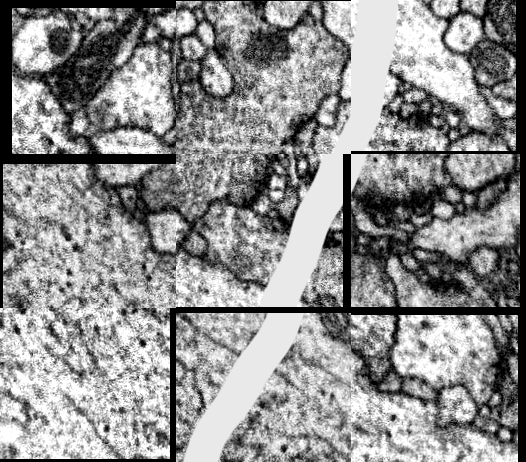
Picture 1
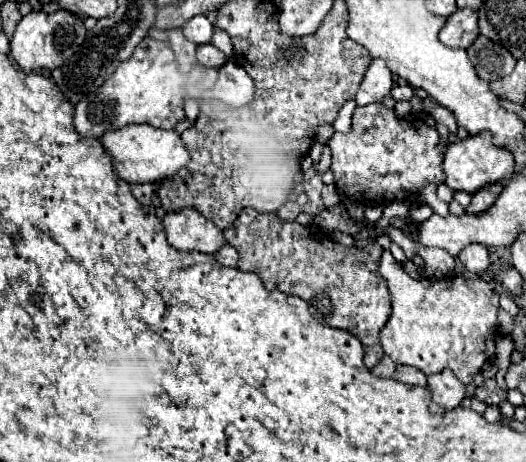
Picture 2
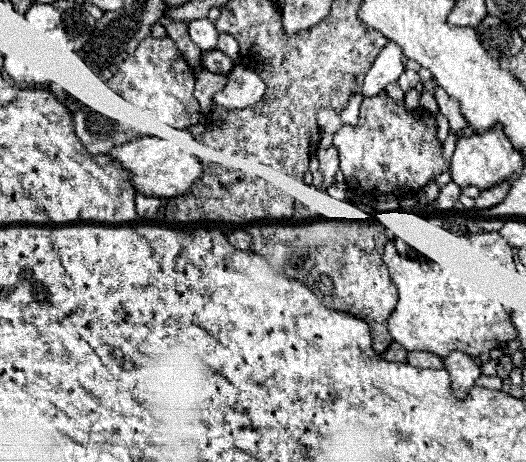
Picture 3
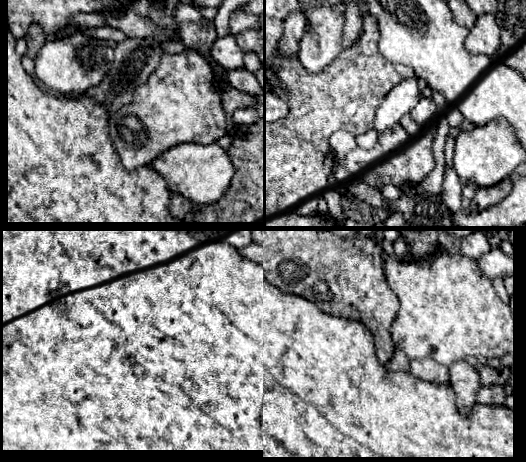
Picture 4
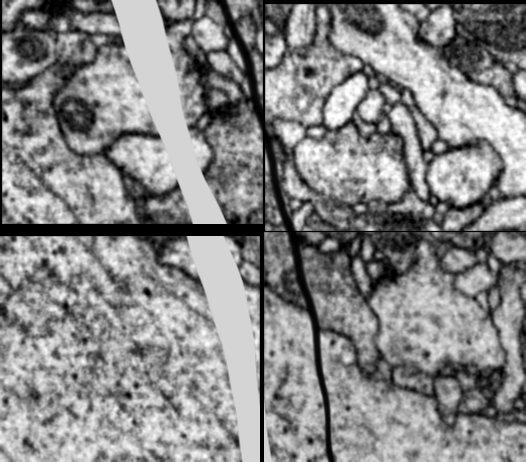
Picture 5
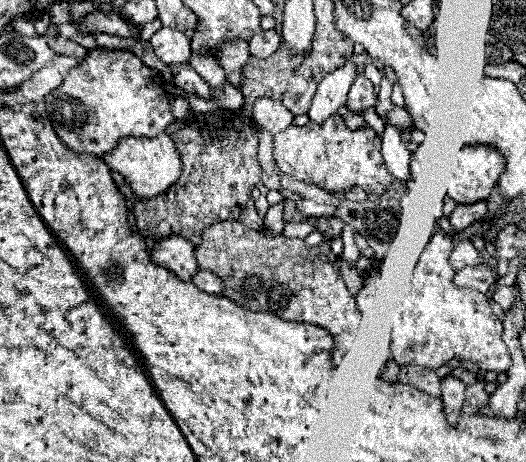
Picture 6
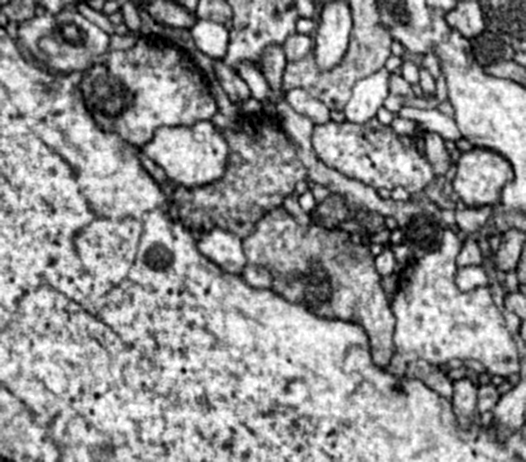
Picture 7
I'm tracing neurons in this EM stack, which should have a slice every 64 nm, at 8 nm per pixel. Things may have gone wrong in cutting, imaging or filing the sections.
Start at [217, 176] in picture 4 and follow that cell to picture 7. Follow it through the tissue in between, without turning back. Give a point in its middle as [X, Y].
[197, 156]

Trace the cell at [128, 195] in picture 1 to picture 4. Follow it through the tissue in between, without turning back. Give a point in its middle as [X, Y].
[177, 207]

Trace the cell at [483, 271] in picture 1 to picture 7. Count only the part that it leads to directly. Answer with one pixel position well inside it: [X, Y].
[471, 255]

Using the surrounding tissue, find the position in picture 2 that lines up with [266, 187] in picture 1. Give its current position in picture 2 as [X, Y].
[292, 195]

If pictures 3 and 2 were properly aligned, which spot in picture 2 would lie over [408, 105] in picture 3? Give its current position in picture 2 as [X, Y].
[399, 115]

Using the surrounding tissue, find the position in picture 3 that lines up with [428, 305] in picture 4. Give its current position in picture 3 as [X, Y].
[428, 303]

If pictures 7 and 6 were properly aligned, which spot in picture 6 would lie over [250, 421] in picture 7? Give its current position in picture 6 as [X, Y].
[227, 427]

